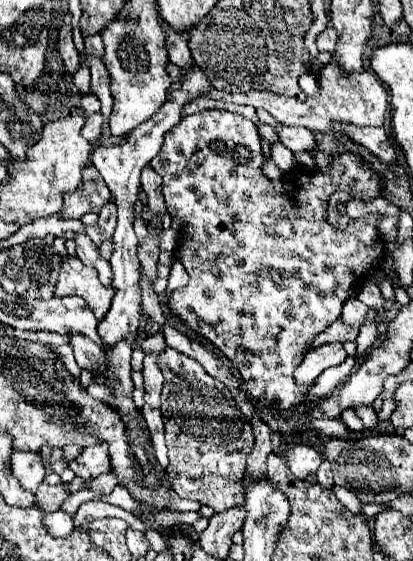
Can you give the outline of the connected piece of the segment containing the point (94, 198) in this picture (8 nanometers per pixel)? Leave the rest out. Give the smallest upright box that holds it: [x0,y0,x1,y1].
[64,168,110,218]

